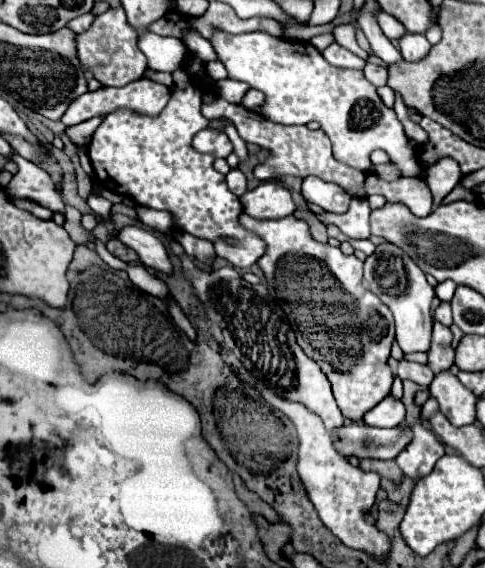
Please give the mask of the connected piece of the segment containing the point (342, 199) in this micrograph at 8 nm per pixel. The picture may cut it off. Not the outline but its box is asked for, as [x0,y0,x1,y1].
[302,176,352,214]

